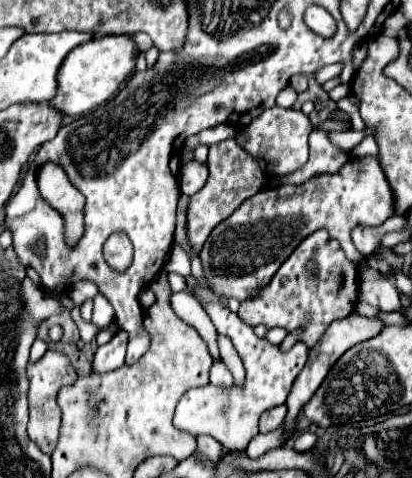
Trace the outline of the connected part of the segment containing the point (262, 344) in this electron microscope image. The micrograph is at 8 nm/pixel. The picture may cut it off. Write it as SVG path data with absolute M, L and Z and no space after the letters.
M208 302L204 304L206 314L214 322L220 334L226 334L232 338L234 348L238 350L240 358L244 360L246 368L246 384L244 386L232 386L230 390L218 390L218 386L204 386L204 388L192 388L188 394L182 396L182 400L176 406L174 414L174 426L178 430L184 430L192 436L208 434L216 438L222 446L226 446L230 452L244 452L248 442L258 434L258 418L262 410L268 410L272 406L284 404L286 396L300 374L300 370L306 364L308 358L308 348L300 342L294 344L292 350L282 352L278 346L270 344L264 338L258 338L252 332L252 326L244 324L238 314L230 312L218 302Z

